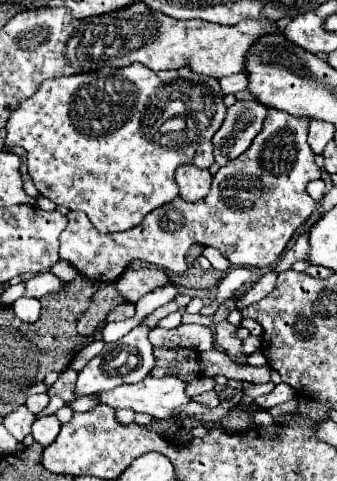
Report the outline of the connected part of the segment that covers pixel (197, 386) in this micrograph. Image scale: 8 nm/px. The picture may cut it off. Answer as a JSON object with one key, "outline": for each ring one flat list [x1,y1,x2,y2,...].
{"outline":[[200,376,188,383,186,393,190,397,202,394,203,392,213,390,216,382,213,377]]}

